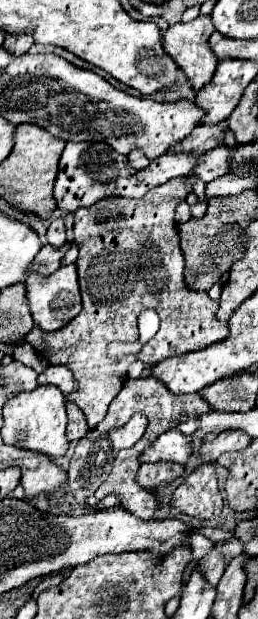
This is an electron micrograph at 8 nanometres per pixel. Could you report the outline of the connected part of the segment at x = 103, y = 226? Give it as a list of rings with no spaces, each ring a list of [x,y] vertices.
[[[175,177],[153,187],[141,199],[107,197],[89,209],[75,211],[75,245],[79,247],[77,271],[83,309],[69,327],[55,333],[33,327],[25,341],[51,365],[65,365],[73,373],[77,389],[65,395],[65,399],[85,413],[89,429],[95,429],[105,417],[111,399],[115,399],[127,379],[127,367],[137,359],[133,355],[109,359],[105,347],[111,341],[135,341],[139,337],[137,315],[141,311],[155,309],[161,319],[157,335],[141,349],[141,361],[145,365],[203,349],[225,339],[229,333],[227,325],[215,317],[217,301],[209,299],[203,291],[193,291],[185,283],[185,261],[179,247],[175,205],[183,201],[189,191],[191,185]]]

